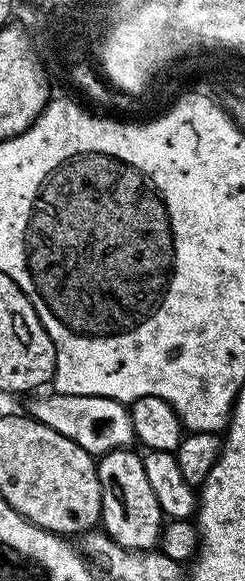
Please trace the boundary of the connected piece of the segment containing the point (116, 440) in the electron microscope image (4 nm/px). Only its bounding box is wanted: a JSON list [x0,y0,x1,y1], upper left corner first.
[27,392,134,458]

